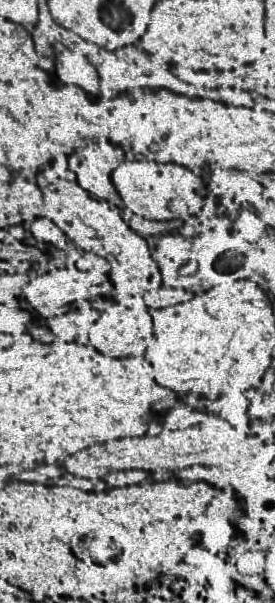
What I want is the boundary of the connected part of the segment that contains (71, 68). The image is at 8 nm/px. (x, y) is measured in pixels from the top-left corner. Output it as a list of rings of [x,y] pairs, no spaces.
[[[61,50],[55,56],[55,68],[53,68],[53,78],[59,84],[75,84],[87,90],[89,94],[97,96],[99,94],[99,76],[95,66],[91,62],[77,54],[75,50]]]

